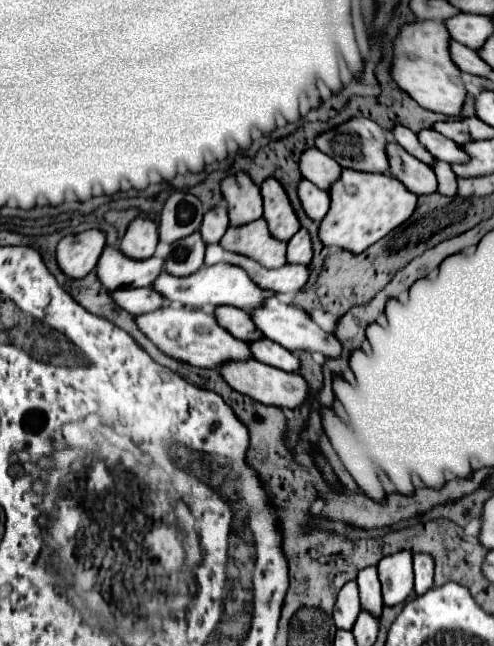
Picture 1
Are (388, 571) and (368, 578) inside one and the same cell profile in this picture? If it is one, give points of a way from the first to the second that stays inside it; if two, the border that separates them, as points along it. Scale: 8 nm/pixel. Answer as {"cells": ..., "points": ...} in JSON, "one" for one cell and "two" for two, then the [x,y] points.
{"cells":"two","points":[[376,566],[379,573],[379,580],[382,584],[382,597],[384,605]]}

